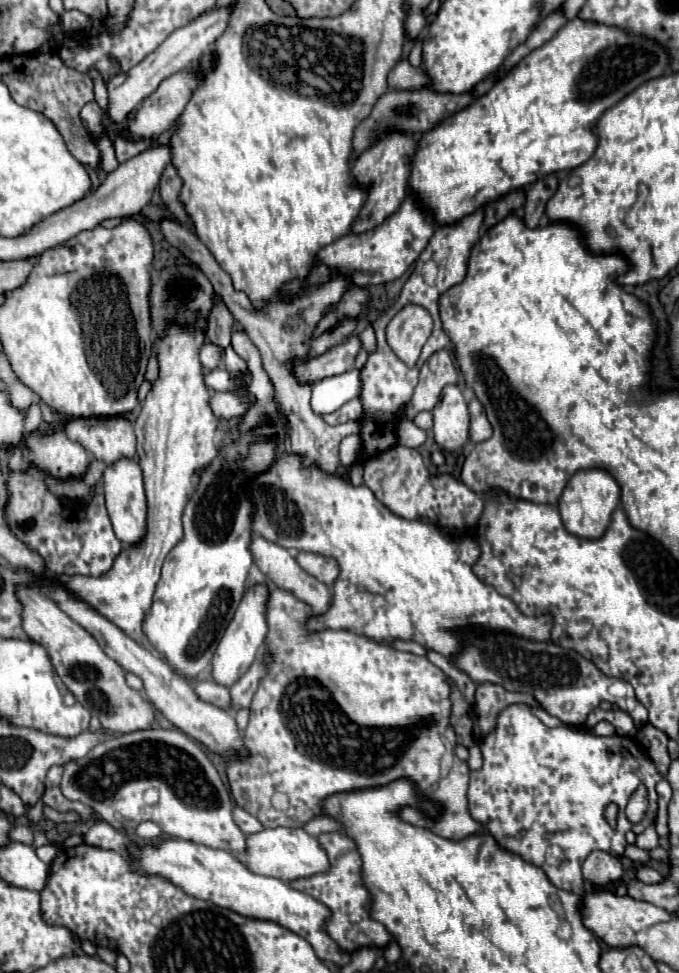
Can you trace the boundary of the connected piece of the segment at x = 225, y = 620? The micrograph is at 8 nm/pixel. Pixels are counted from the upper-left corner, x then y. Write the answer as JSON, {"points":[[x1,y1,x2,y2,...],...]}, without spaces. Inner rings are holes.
{"points":[[234,331,232,347,240,357,246,360,252,373,252,383,248,383,238,393,252,395,254,407,244,415,244,423,232,429,226,441,224,453,218,453,216,459,208,465,208,469,200,473,200,485,184,509,184,539,168,553,164,561,162,577,156,585,152,607,146,613,144,625,142,625,144,635,148,643,152,645,152,649,164,657,164,661,172,667,174,673,184,675,186,679,198,677,198,673,210,665,216,645,224,629,232,621,234,611,244,595,248,569,252,567,252,553,248,549,250,539,252,539,252,503,248,501,248,493,238,491,238,485,242,485,244,479,254,477,256,473,262,473,264,469,268,469,268,465,272,465,272,457,276,457,276,453,284,449,286,425,288,425,284,413,280,413,280,409,274,405,272,383,268,381,268,375,262,369,260,353,250,341,250,337,244,331]]}

